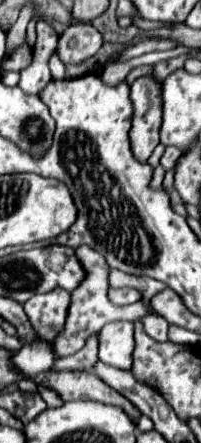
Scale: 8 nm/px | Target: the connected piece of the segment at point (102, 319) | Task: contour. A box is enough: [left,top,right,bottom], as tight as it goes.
[53,245,147,357]

